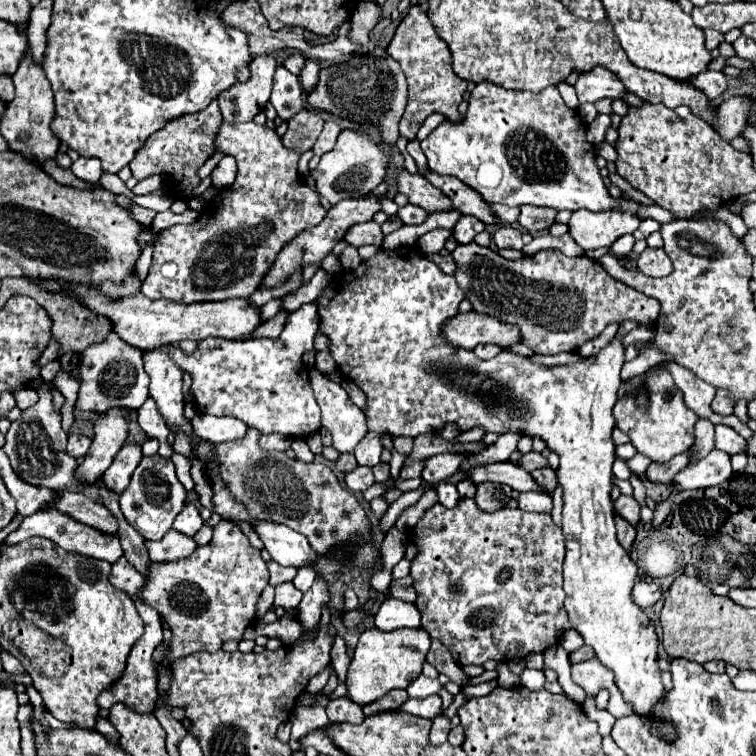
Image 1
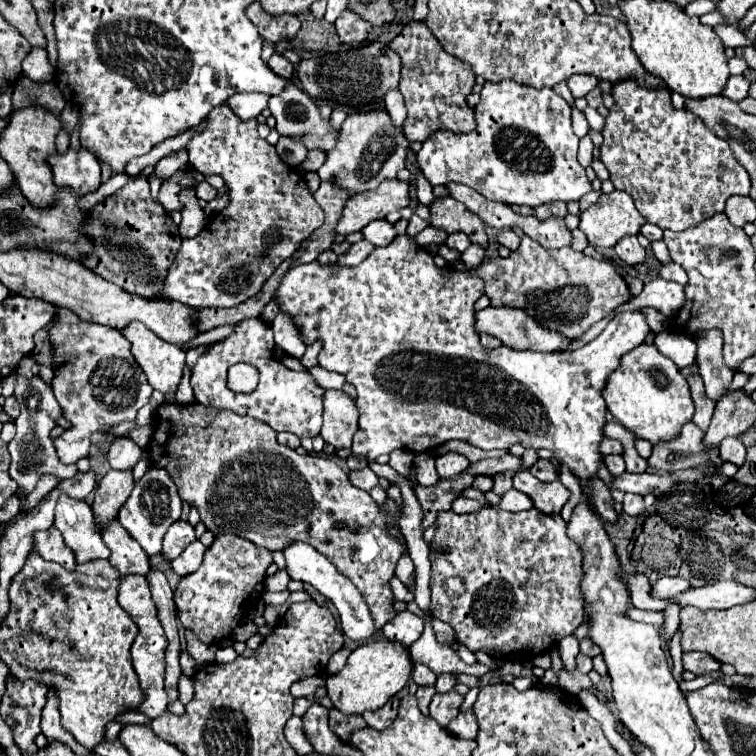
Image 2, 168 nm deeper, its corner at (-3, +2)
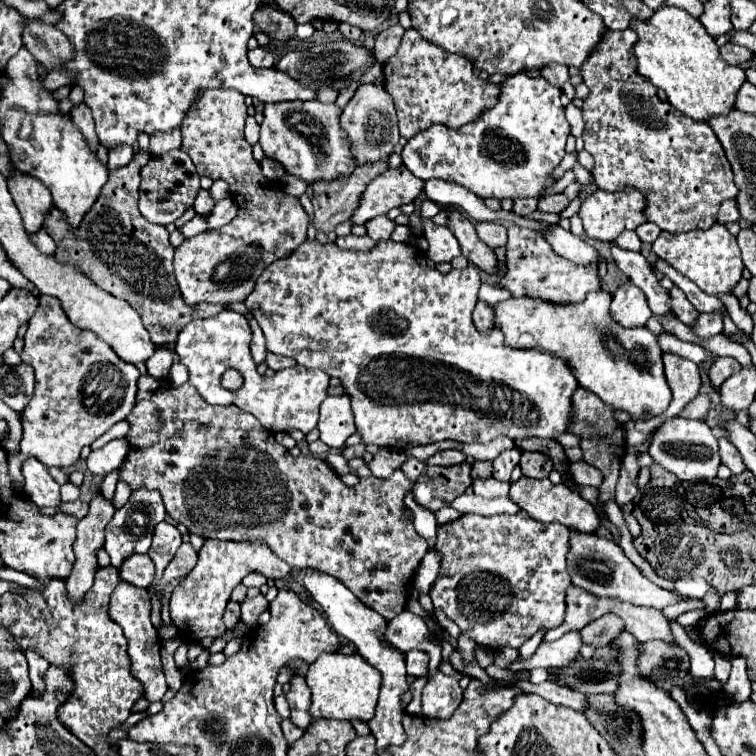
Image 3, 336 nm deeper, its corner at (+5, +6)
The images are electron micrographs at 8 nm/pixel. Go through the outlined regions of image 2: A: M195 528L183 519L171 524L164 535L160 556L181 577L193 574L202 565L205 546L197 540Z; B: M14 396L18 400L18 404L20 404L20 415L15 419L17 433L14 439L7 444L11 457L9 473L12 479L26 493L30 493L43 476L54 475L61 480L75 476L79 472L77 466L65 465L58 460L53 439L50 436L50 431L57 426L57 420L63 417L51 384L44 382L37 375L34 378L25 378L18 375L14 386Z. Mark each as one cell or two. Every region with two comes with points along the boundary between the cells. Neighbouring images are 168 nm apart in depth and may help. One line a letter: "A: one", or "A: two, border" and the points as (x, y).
A: two, border (196, 539), (175, 560), (169, 563)
B: one

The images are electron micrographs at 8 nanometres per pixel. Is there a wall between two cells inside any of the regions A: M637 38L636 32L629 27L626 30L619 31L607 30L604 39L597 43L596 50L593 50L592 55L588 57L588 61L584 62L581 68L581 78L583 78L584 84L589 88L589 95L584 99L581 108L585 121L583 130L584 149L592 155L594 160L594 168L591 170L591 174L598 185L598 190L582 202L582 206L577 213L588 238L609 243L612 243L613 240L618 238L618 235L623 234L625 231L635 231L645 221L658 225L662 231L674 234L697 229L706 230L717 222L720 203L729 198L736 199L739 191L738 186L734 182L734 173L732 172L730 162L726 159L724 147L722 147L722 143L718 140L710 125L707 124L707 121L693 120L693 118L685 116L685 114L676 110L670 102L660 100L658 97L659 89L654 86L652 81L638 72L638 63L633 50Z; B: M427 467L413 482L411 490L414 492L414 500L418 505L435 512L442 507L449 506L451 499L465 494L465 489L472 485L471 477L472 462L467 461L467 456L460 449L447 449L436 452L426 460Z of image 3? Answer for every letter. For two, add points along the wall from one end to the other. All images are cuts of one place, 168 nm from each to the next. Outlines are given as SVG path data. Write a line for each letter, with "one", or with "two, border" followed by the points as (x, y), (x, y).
A: two, border (598, 189), (614, 192), (634, 187), (643, 196), (642, 214), (646, 220)
B: two, border (466, 461), (464, 460), (455, 465), (427, 466)

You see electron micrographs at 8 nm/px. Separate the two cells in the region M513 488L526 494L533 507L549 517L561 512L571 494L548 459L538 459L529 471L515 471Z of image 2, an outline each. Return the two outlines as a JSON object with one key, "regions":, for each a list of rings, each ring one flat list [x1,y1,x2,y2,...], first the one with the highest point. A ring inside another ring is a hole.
{"regions":[[[538,459,536,464,532,465,529,472,542,482,550,483,558,478,558,471,554,468,552,462,546,459]],[[515,471,513,488,526,494,528,499,532,501,533,507,549,517,561,512,571,494,559,478,546,483,538,480,529,471]]]}

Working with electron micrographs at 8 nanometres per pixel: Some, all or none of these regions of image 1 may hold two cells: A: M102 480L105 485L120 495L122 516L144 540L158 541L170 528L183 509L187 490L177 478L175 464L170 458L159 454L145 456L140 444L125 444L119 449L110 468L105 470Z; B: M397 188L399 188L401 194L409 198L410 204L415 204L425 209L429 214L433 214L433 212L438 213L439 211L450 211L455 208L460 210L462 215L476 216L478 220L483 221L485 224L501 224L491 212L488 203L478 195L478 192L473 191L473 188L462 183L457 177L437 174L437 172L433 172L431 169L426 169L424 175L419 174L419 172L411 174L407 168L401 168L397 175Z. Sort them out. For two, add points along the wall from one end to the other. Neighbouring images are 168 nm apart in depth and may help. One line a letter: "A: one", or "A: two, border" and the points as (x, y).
A: two, border (144, 455), (134, 468), (128, 484), (120, 494)
B: two, border (424, 174), (451, 202), (453, 207)

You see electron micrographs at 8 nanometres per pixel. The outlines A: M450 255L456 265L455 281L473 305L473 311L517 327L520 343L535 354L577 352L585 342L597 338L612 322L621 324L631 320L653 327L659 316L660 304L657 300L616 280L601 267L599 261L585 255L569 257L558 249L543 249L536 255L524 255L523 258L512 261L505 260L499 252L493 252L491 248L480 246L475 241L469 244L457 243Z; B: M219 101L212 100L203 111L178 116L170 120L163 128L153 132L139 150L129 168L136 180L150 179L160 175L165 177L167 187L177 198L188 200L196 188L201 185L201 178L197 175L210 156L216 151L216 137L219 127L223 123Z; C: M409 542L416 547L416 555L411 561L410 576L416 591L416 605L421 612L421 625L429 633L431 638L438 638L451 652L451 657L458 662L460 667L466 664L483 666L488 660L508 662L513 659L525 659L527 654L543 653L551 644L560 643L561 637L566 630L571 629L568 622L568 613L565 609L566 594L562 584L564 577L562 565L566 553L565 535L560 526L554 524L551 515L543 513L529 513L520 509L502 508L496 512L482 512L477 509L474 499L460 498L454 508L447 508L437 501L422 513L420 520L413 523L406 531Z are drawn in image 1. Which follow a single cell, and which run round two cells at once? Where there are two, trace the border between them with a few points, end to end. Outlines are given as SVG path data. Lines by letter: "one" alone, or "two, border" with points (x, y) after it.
A: one
B: one
C: one

